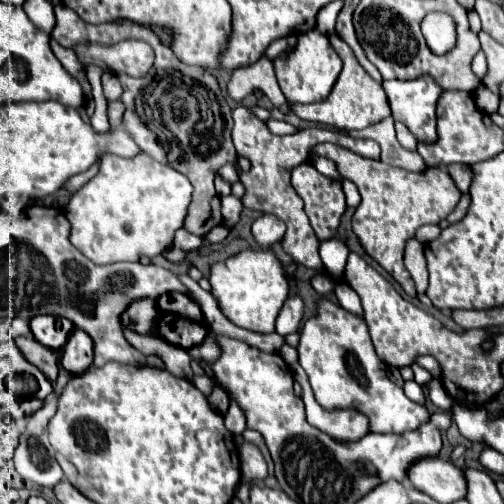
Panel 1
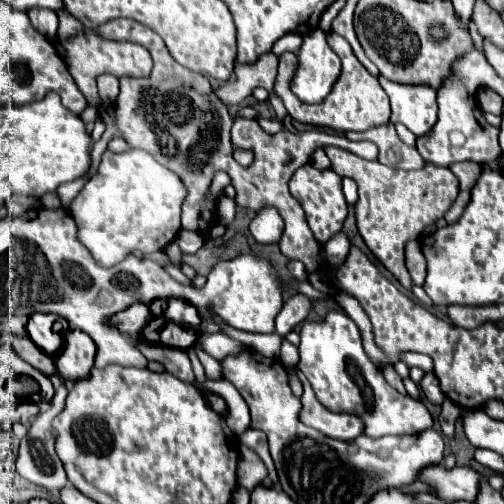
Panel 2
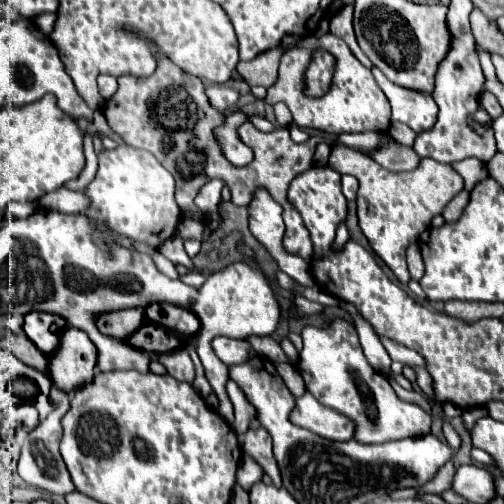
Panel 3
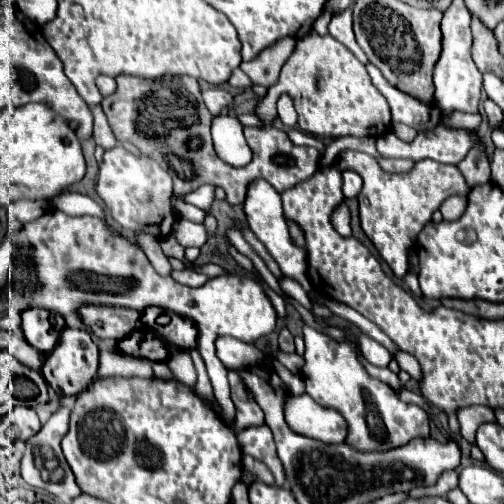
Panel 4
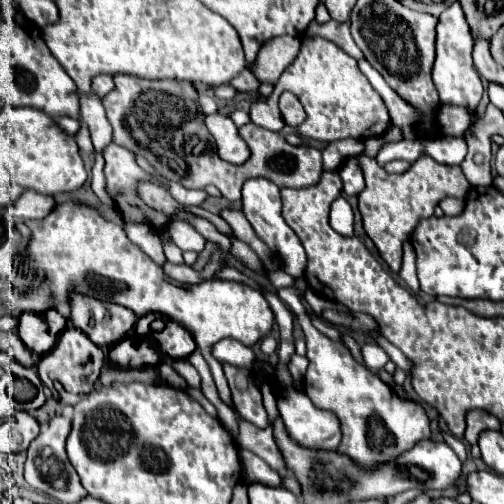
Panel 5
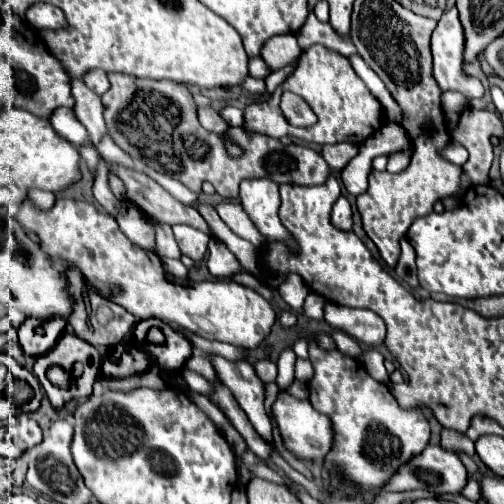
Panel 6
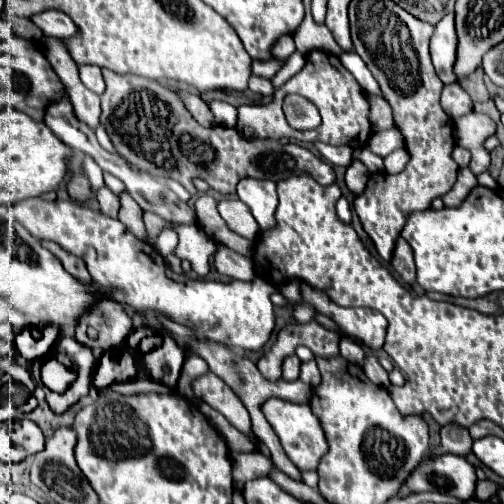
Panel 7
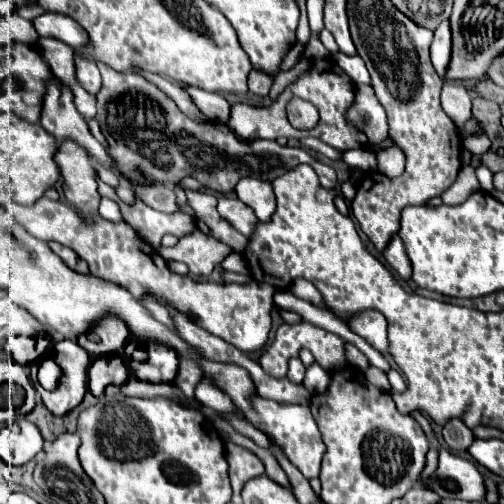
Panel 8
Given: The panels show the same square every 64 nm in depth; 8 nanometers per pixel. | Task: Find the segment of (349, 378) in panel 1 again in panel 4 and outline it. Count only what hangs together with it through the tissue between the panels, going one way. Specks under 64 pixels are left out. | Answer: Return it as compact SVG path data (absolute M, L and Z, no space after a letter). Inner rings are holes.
M304 326L304 368L302 378L306 382L306 394L320 406L334 408L348 422L346 444L358 452L392 450L408 444L418 437L430 436L430 418L420 406L406 404L398 394L384 382L368 376L356 358L354 344L340 344L324 332Z

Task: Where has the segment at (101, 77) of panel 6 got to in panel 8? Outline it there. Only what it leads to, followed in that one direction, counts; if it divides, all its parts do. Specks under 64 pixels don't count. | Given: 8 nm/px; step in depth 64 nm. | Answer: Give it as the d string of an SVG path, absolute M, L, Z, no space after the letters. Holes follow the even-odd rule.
M74 56L74 66L76 66L76 80L78 84L88 92L96 94L100 90L100 72L94 64L94 60L88 60L84 56Z

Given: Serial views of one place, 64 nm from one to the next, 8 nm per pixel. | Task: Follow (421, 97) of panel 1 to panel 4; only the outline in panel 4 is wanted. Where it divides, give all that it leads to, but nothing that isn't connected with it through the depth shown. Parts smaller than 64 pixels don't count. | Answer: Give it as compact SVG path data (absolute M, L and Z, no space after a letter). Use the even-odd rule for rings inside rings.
M366 64L366 70L372 78L372 84L380 90L380 94L384 98L388 98L388 104L392 110L392 124L402 122L416 130L432 130L438 124L438 114L440 114L438 108L428 106L428 104L396 90L394 86L390 86L376 66Z

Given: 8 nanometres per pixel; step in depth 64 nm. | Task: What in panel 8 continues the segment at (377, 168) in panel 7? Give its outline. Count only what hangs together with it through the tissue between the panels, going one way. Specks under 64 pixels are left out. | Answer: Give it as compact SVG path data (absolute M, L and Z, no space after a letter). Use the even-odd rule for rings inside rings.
M366 148L342 152L342 162L346 162L350 168L352 166L360 166L366 172L368 170L376 170L376 156L374 156L374 152L368 152Z

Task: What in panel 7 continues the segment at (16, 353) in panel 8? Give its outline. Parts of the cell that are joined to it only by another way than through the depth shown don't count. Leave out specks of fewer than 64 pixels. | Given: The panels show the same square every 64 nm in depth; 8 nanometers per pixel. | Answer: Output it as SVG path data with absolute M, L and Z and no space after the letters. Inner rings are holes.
M28 328L24 334L16 334L14 344L16 344L18 354L24 360L32 362L36 358L44 358L50 352L50 348L56 342L56 338L58 338L58 328L40 328L40 336L38 338Z

